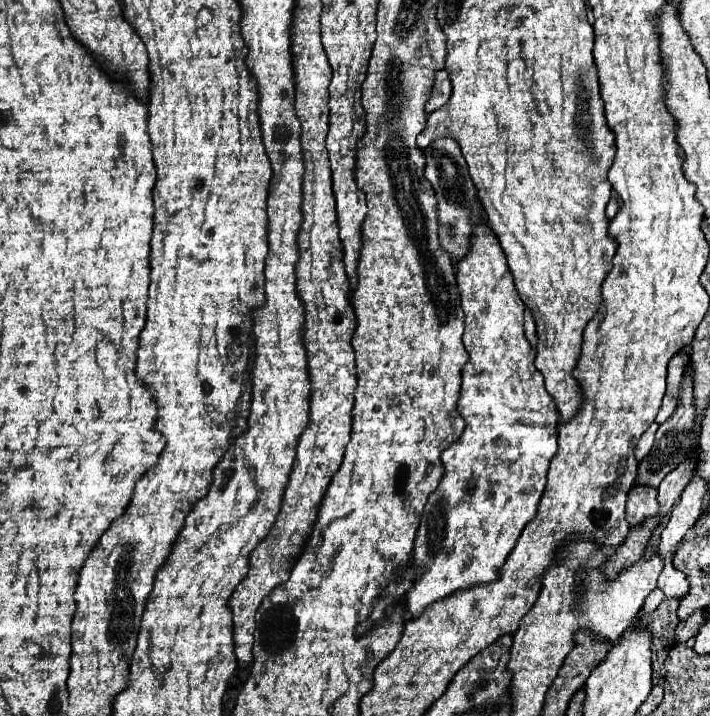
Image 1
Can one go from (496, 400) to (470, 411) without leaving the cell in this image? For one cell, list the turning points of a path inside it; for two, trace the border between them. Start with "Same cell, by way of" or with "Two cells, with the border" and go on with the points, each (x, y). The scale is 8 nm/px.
Same cell, by way of (483, 402)

